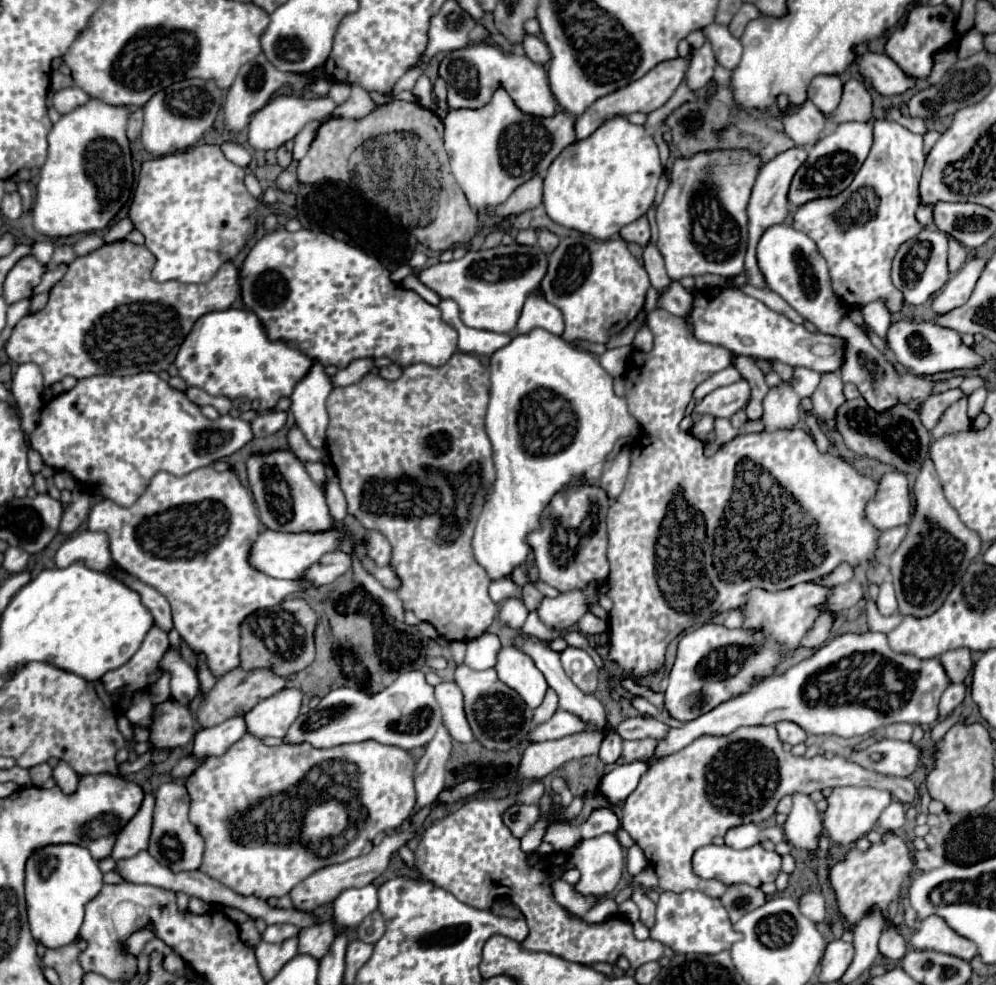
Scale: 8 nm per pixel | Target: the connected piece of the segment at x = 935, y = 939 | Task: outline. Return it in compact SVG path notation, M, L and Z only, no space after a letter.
M927 917L921 927L913 933L909 943L915 949L929 949L929 951L939 951L947 953L965 961L971 961L977 955L977 949L971 941L965 937L959 937L941 917Z

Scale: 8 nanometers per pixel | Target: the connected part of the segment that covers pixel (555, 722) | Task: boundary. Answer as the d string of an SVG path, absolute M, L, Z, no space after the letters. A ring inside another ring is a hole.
M557 711L547 723L543 725L537 725L529 737L531 743L535 741L547 741L547 739L561 739L561 737L567 737L567 735L573 735L573 733L579 733L579 731L585 731L589 729L591 723L579 719L577 715L573 713L567 713L567 711Z

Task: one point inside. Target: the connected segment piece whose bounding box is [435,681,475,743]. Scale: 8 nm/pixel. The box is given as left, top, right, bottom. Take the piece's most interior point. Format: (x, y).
(449, 697)

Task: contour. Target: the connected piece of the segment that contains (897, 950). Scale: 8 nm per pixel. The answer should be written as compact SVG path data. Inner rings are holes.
M889 925L883 931L883 937L879 941L879 951L889 957L889 959L901 959L903 953L907 953L907 941L897 933L897 929L893 925Z

